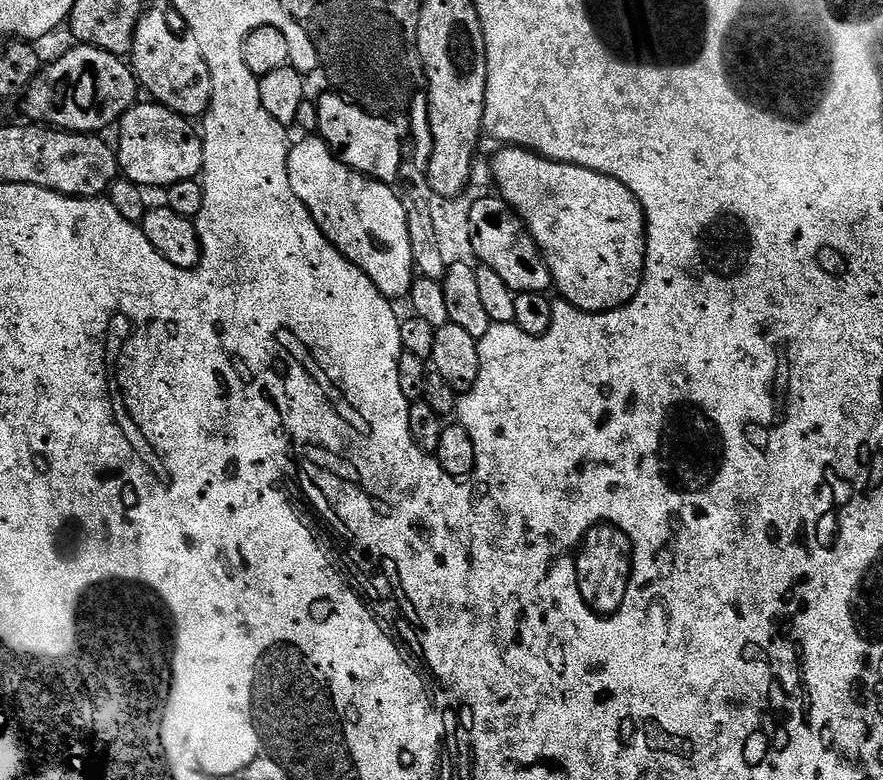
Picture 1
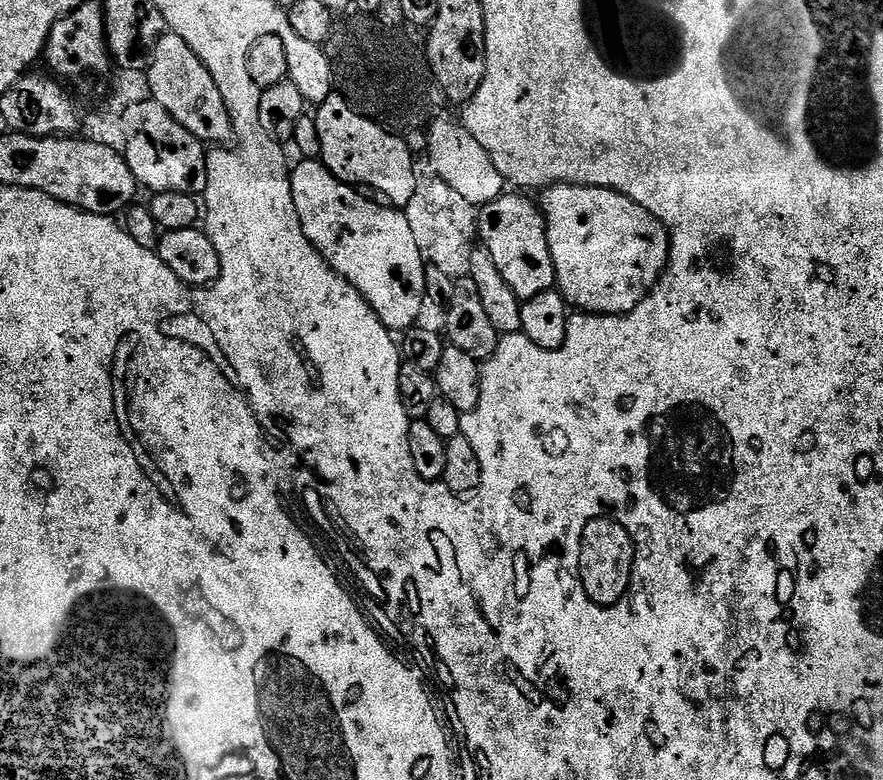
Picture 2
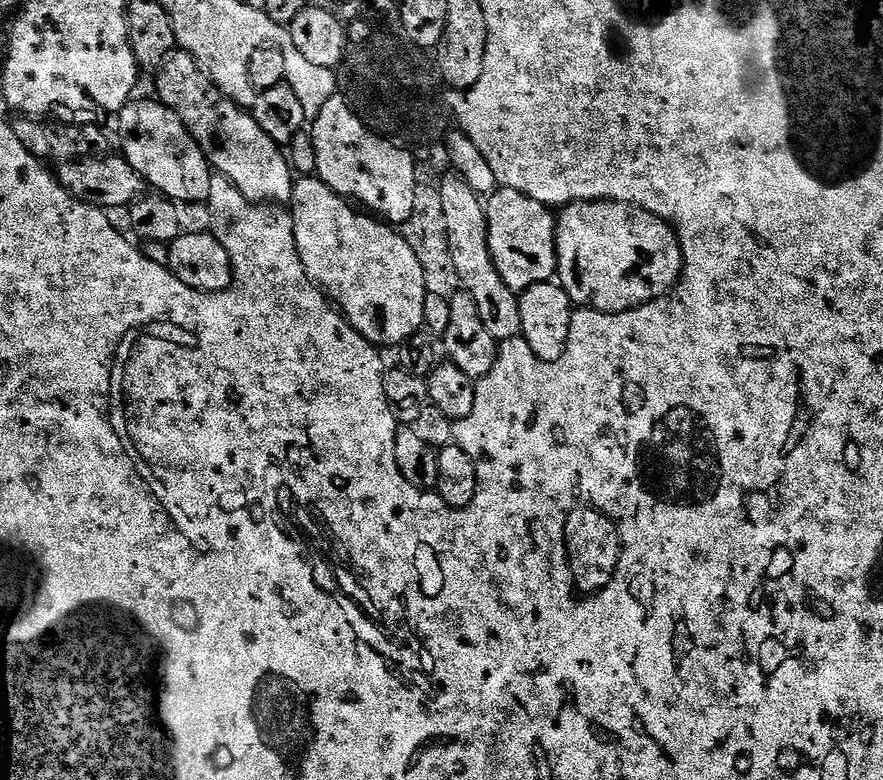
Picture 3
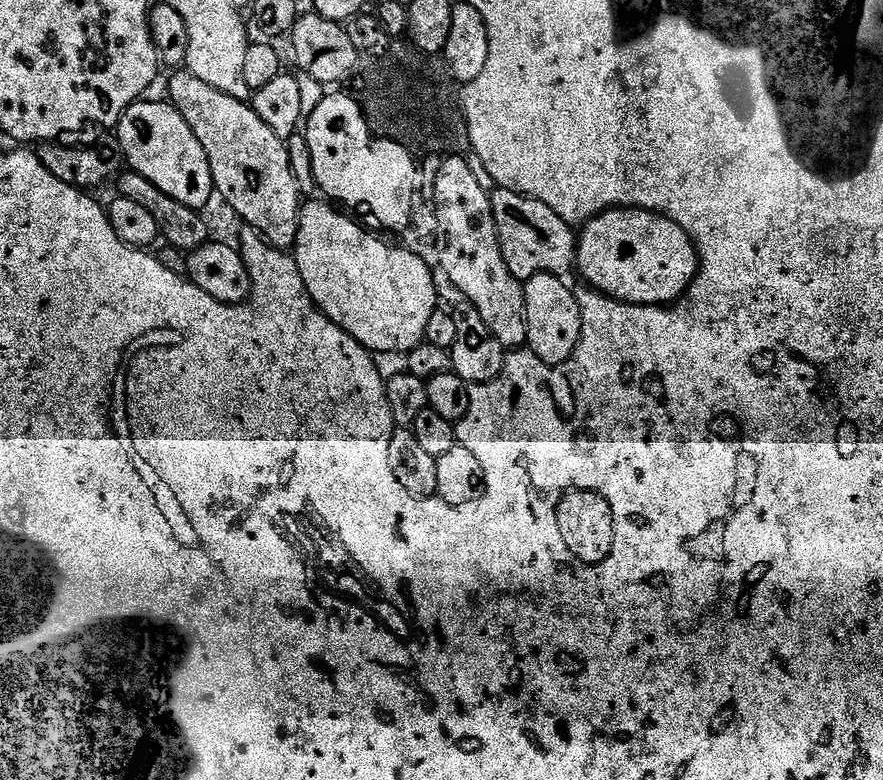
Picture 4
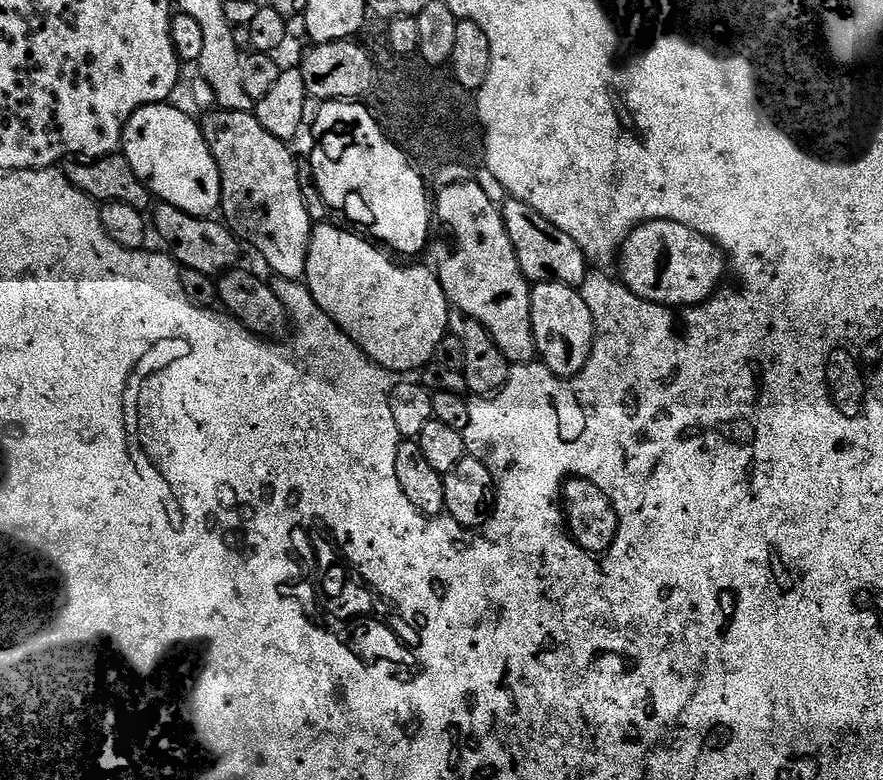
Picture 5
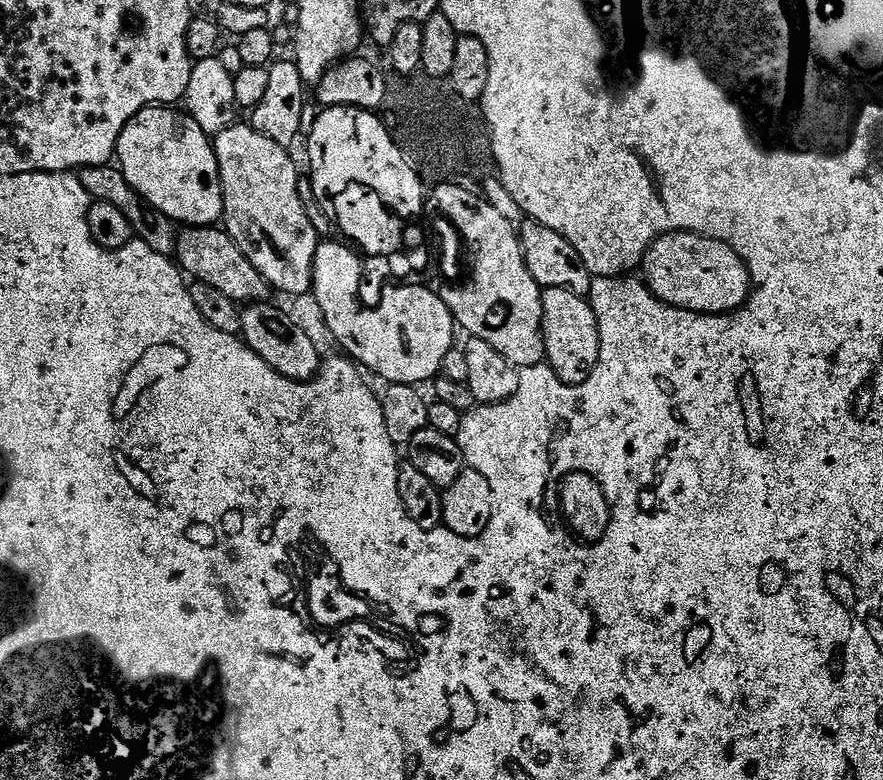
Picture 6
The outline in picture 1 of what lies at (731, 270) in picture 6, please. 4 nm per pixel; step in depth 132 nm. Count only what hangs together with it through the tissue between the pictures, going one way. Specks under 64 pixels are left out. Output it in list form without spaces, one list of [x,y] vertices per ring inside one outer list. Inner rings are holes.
[[[504,146],[499,149],[501,152],[496,157],[491,157],[491,179],[498,189],[499,195],[508,203],[508,207],[523,220],[524,225],[528,227],[528,232],[536,239],[536,245],[540,247],[540,252],[544,255],[544,261],[548,264],[548,269],[552,272],[552,283],[555,291],[569,304],[574,305],[582,312],[610,312],[613,308],[621,308],[624,304],[629,304],[634,298],[636,291],[640,289],[642,282],[642,274],[644,273],[644,256],[648,253],[647,238],[648,230],[644,222],[644,211],[642,206],[634,198],[634,194],[630,194],[630,190],[626,190],[626,186],[622,186],[622,182],[618,182],[609,176],[598,174],[594,170],[586,170],[582,166],[574,166],[573,164],[560,164],[556,160],[547,160],[545,156],[538,152],[529,152],[526,148],[514,148]]]

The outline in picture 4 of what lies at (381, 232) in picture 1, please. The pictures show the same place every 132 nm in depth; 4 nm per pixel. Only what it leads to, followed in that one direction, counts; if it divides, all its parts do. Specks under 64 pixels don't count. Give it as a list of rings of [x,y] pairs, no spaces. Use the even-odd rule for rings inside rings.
[[[312,200],[309,204],[307,201],[301,207],[300,229],[294,248],[294,259],[306,282],[310,298],[320,311],[326,313],[338,327],[346,330],[346,334],[353,336],[369,352],[407,354],[414,351],[418,345],[425,343],[432,315],[438,311],[436,279],[432,276],[432,271],[421,256],[416,256],[403,246],[395,248],[394,245],[379,240],[374,233],[355,224],[351,215],[320,200]]]

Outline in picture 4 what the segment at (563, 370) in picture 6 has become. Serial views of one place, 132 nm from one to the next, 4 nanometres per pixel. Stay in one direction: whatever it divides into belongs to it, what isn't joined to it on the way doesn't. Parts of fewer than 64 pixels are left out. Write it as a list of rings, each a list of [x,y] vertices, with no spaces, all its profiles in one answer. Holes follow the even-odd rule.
[[[538,274],[534,278],[523,281],[524,305],[526,306],[526,322],[528,323],[527,347],[539,359],[539,363],[559,366],[572,359],[576,347],[584,336],[585,315],[576,301],[576,293],[564,285],[559,276]]]

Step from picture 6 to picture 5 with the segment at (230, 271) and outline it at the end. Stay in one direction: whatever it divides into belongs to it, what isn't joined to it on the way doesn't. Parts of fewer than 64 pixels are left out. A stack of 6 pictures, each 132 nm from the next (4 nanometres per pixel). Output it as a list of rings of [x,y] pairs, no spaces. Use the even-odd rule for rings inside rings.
[[[157,203],[156,224],[154,220],[154,232],[160,235],[160,240],[165,244],[167,255],[176,261],[181,269],[189,268],[192,272],[201,272],[204,276],[219,277],[221,274],[237,267],[240,256],[241,241],[227,223],[216,218],[205,218],[186,214],[178,210],[178,206]]]

